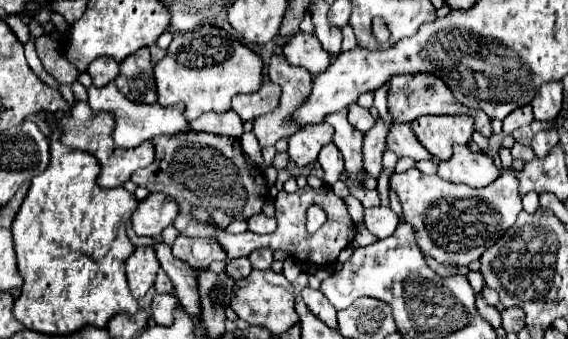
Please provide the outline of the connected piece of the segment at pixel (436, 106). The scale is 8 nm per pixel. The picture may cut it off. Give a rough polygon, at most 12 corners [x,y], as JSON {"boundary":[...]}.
{"boundary":[[431,73],[395,75],[387,107],[395,123],[465,115],[491,137],[491,119],[459,105]]}

